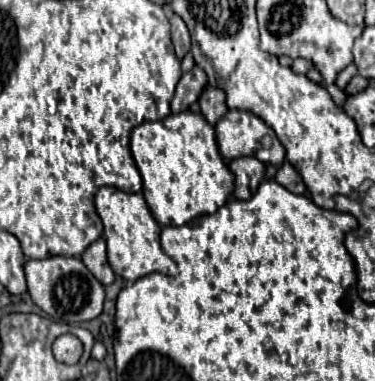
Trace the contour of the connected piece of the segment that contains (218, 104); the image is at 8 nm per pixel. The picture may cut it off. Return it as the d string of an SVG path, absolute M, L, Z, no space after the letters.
M206 88L202 98L200 98L200 110L202 116L206 118L206 122L210 126L214 126L218 122L218 118L222 118L222 114L226 114L226 94L220 88Z

